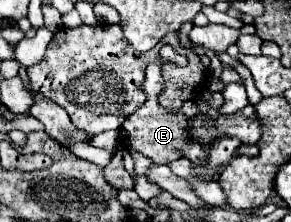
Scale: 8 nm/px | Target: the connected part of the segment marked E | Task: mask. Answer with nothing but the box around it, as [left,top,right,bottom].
[121,100,205,164]

